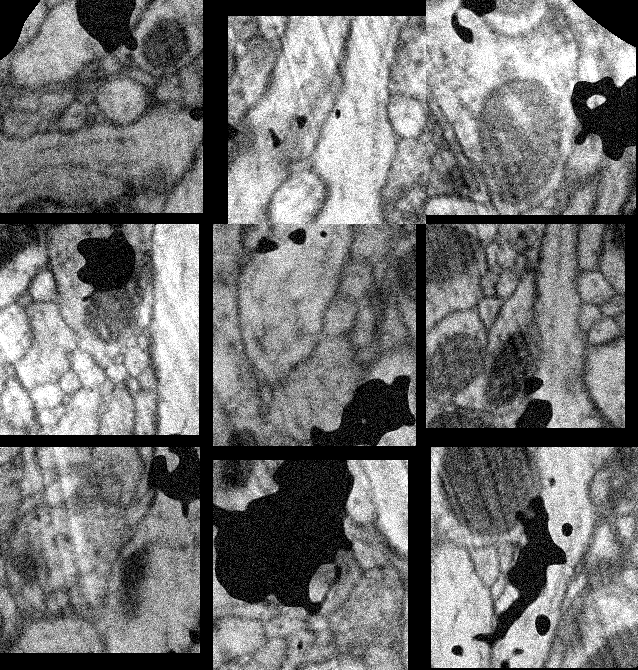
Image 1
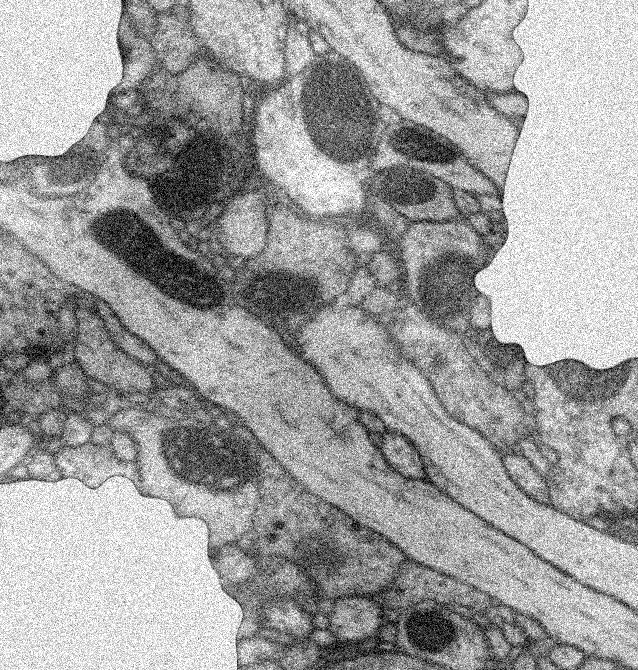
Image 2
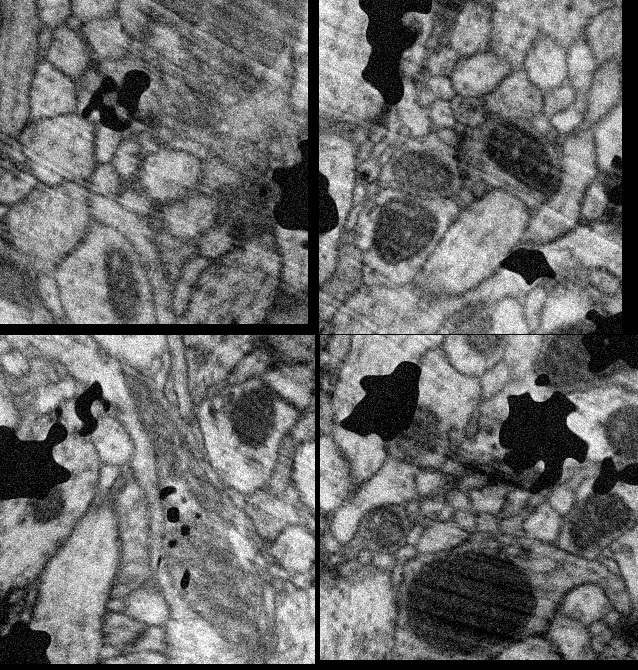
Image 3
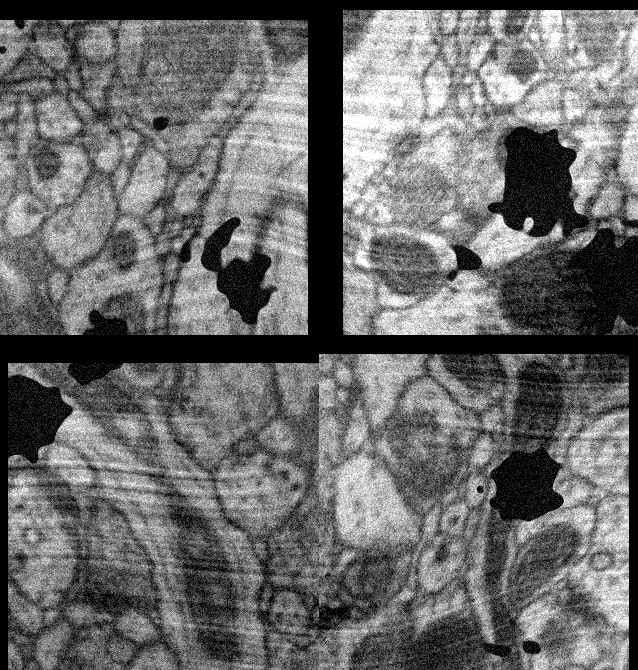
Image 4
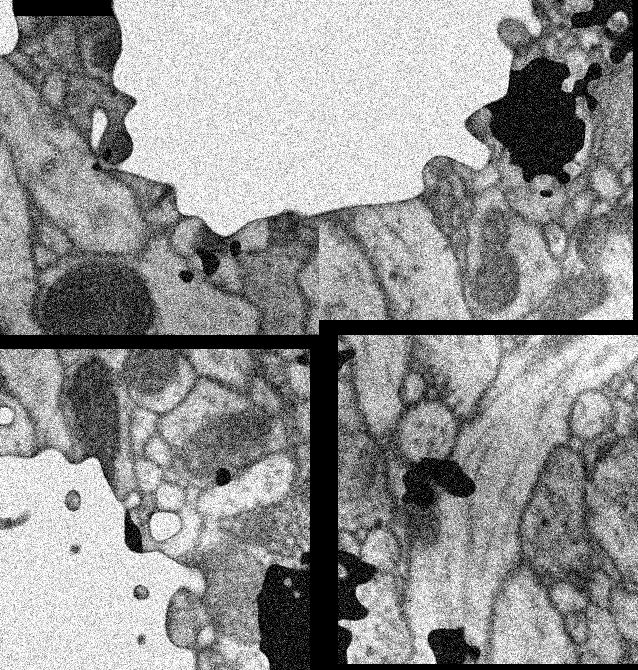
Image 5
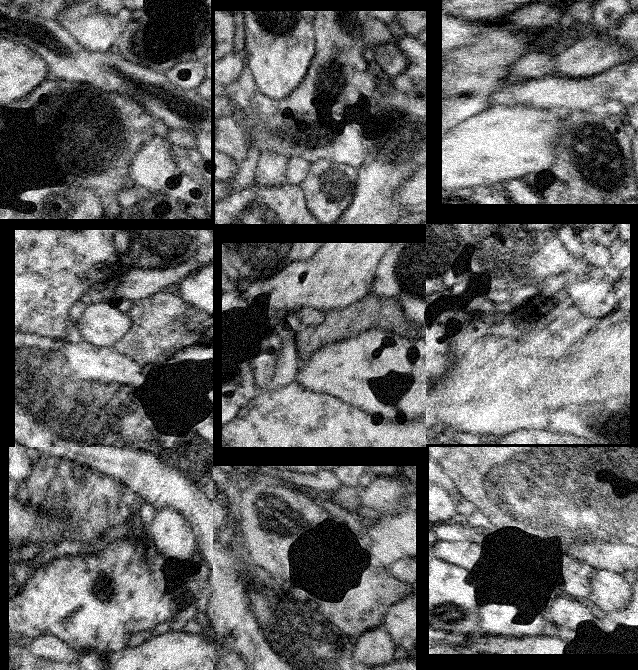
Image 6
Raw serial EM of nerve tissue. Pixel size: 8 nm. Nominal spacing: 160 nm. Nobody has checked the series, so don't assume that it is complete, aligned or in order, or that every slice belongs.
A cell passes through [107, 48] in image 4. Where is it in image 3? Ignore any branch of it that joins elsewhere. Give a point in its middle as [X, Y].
[93, 1]

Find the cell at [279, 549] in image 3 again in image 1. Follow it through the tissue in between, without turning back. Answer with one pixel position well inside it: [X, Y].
[406, 114]

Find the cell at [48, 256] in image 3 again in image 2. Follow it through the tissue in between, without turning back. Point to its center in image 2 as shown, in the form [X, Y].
[88, 466]

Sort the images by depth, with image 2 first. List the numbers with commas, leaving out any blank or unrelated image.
2, 1, 5, 4, 6, 3

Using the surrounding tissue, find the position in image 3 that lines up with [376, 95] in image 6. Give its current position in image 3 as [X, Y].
[569, 302]

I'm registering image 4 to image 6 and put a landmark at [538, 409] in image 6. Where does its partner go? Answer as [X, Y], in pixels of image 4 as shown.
[281, 86]

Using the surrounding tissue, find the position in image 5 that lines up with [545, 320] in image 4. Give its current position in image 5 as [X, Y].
[118, 324]

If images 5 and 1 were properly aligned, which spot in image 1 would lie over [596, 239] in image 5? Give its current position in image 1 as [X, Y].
[0, 251]

